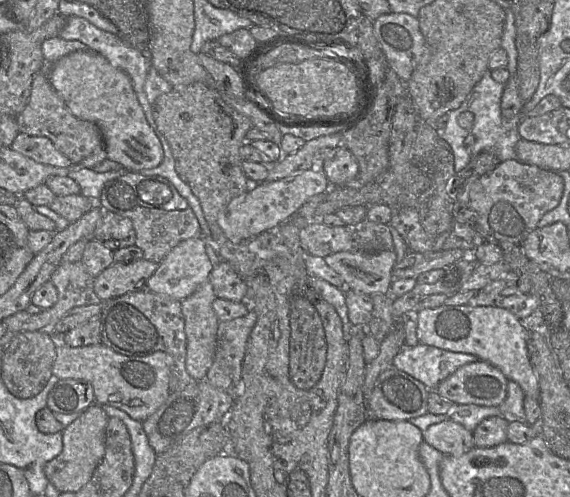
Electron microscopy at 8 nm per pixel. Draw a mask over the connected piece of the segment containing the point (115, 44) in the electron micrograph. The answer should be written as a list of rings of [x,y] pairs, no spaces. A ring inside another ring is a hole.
[[[79,16],[67,18],[59,37],[64,40],[80,41],[90,50],[102,55],[112,66],[128,74],[136,94],[145,94],[146,77],[152,67],[150,56],[146,51],[128,46],[118,35],[101,30]]]

